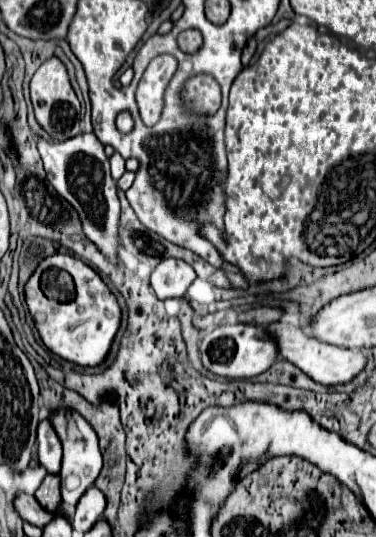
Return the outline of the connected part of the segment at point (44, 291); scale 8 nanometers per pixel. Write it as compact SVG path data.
M70 254L44 258L26 282L24 298L48 350L78 366L96 366L106 358L114 332L120 326L120 306L116 296L88 264Z

